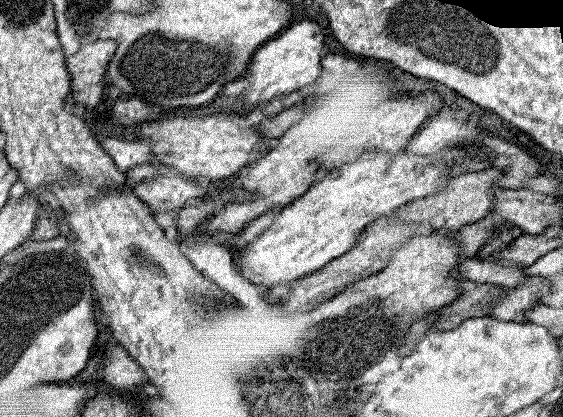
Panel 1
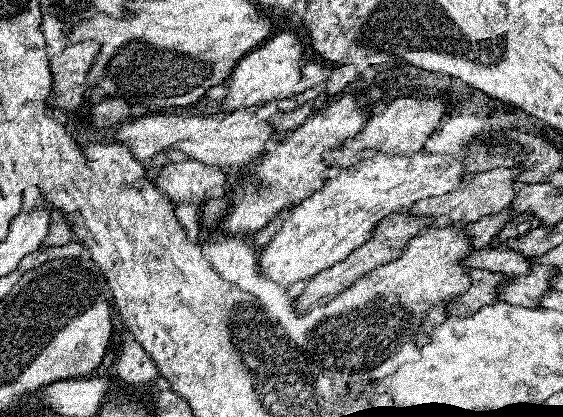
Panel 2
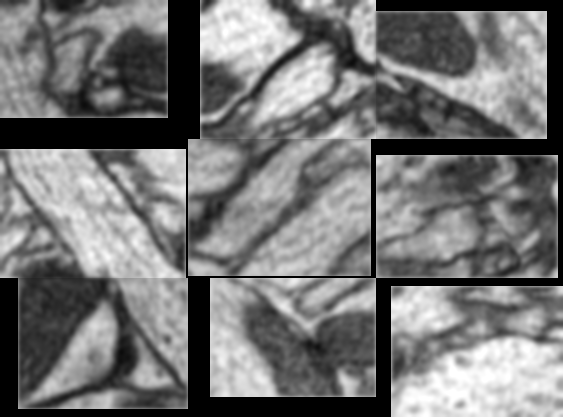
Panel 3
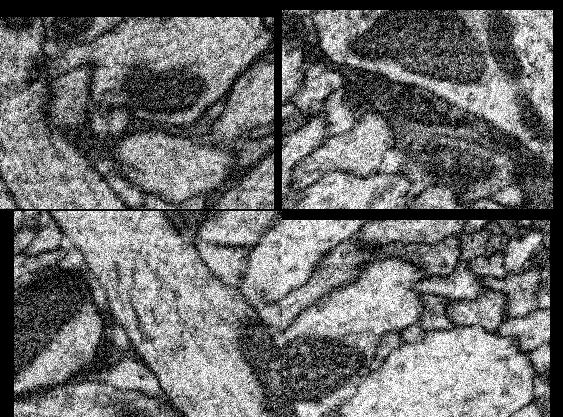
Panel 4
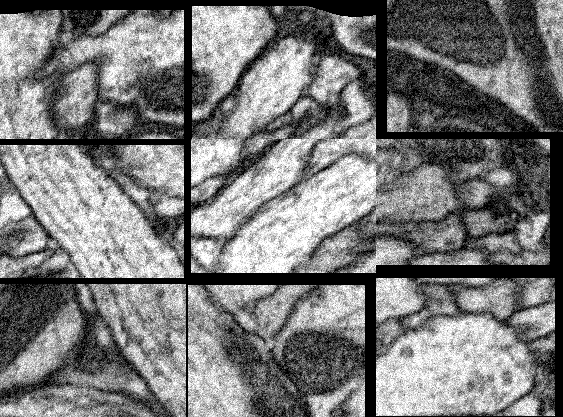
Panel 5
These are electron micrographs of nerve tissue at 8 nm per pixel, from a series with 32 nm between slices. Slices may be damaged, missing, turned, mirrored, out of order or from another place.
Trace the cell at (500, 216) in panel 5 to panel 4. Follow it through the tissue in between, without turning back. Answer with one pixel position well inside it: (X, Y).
(494, 239)

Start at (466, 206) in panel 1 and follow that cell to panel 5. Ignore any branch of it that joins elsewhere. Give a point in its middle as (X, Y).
(423, 197)

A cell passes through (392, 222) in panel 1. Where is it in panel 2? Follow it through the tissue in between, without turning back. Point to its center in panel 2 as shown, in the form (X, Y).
(390, 237)

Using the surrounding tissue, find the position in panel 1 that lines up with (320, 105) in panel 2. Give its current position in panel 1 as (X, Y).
(307, 109)

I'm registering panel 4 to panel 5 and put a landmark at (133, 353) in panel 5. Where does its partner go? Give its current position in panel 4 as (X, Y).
(147, 351)

